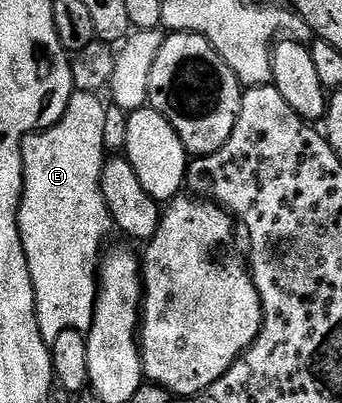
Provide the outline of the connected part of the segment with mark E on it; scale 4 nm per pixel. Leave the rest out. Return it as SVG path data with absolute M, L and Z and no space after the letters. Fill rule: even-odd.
M75 91L73 97L68 101L68 109L60 122L52 125L46 131L36 131L33 135L27 135L26 140L22 142L22 176L24 177L24 185L22 186L22 200L18 206L18 228L20 229L20 237L22 238L28 269L32 277L36 321L40 325L42 340L47 345L52 341L56 341L56 337L60 337L60 333L64 333L64 329L76 329L83 333L89 331L94 320L94 306L98 300L98 265L100 256L107 246L106 238L109 237L110 231L112 232L108 205L104 201L104 193L100 189L100 173L102 172L102 166L106 164L108 152L106 152L106 107L98 99L101 98L95 92Z

